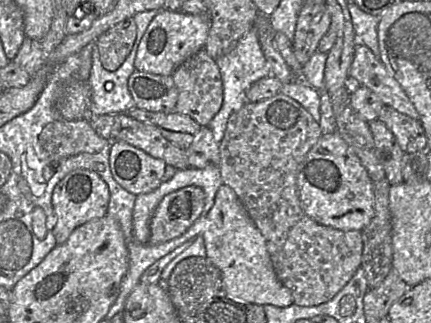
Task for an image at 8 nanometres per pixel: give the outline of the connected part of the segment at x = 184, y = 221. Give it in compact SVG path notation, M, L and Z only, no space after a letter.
M187 186L166 195L150 221L150 244L161 244L184 234L201 215L205 193L197 186Z

